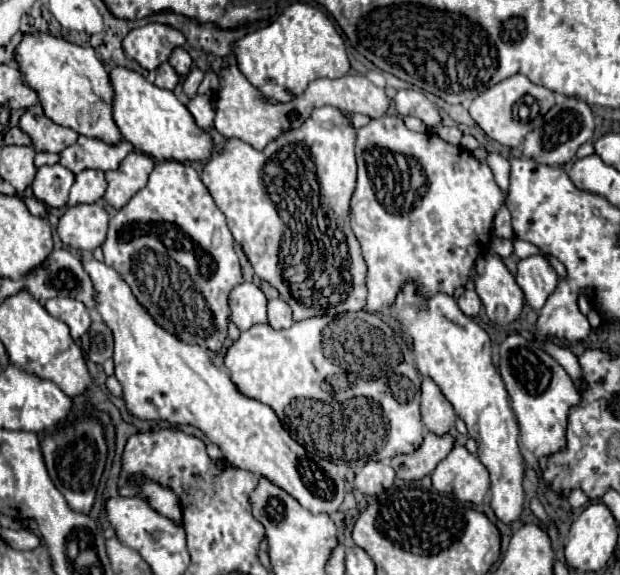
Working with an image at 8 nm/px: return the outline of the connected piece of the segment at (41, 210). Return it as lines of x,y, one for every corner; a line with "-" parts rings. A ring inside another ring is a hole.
23,198
23,201
34,216
44,217
48,213
46,205
36,198

